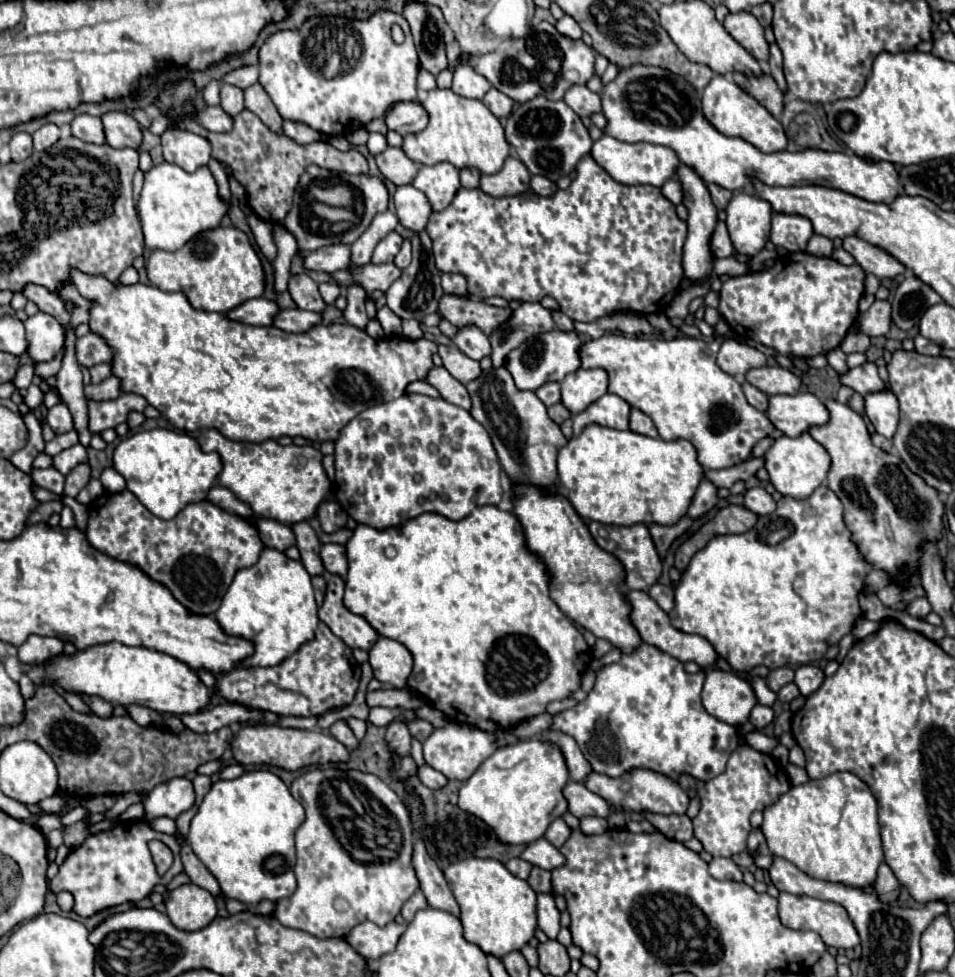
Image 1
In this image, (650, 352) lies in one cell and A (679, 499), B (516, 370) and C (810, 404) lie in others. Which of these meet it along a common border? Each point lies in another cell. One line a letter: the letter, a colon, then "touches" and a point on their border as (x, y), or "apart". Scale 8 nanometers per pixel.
A: touches (690, 443)
B: touches (579, 352)
C: touches (771, 420)

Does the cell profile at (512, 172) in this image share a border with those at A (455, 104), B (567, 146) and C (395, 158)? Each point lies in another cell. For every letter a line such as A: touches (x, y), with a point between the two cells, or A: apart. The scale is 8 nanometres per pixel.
A: touches (499, 169)
B: touches (522, 163)
C: apart

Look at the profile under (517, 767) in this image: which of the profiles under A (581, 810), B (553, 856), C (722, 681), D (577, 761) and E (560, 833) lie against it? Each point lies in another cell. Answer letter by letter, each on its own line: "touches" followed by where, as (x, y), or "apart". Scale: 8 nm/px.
A: touches (564, 795)
B: touches (534, 841)
C: apart
D: touches (562, 753)
E: touches (551, 823)

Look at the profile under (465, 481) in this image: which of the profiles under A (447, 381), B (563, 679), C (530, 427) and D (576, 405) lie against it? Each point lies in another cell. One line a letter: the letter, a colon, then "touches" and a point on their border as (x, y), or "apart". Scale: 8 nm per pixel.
A: touches (454, 403)
B: touches (423, 513)
C: touches (489, 438)
D: apart

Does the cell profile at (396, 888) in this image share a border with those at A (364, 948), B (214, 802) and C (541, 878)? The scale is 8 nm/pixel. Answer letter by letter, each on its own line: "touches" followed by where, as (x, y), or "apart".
A: touches (368, 921)
B: touches (295, 846)
C: apart

